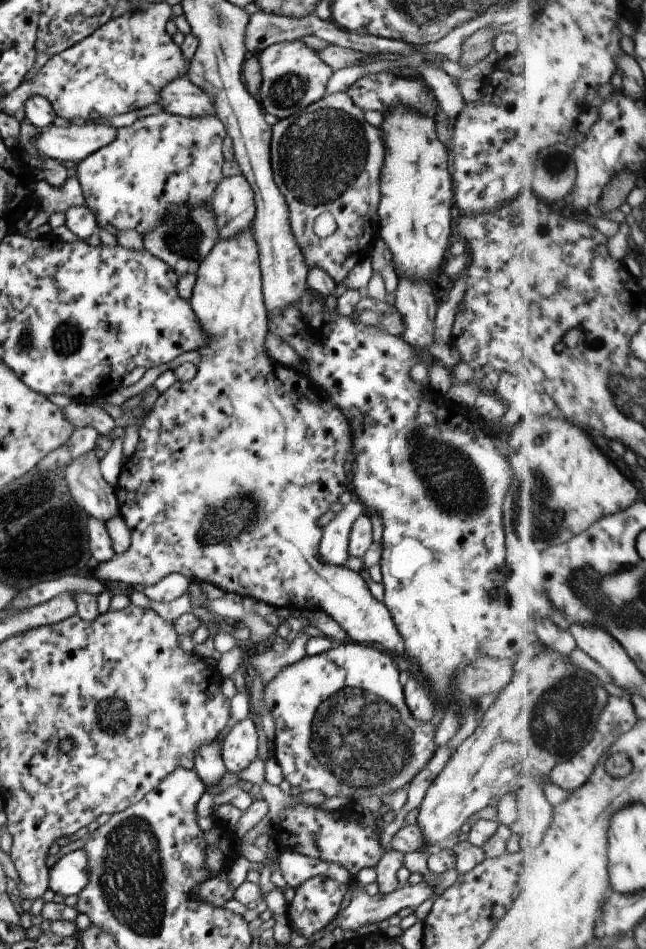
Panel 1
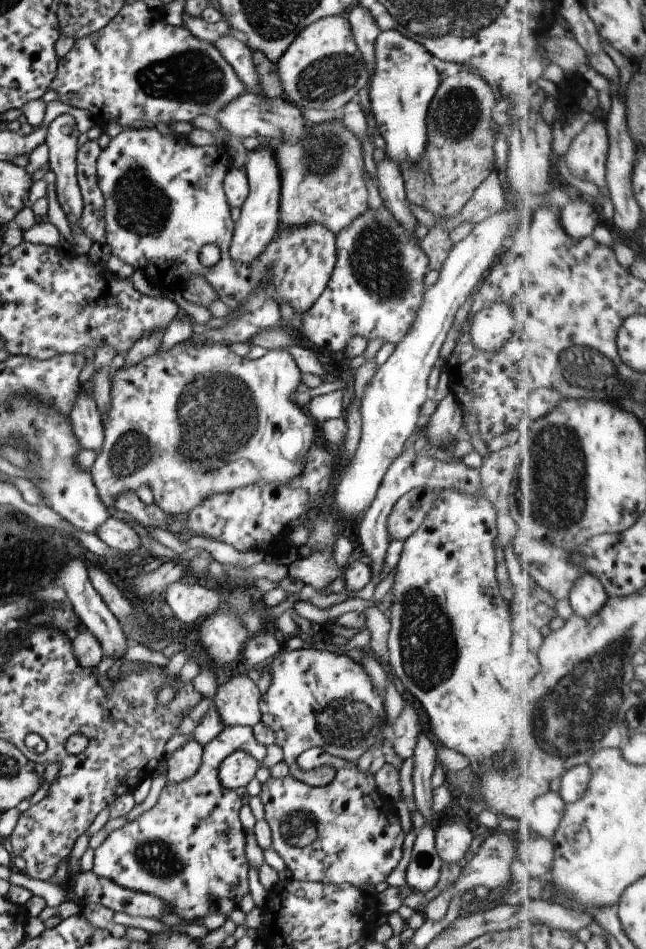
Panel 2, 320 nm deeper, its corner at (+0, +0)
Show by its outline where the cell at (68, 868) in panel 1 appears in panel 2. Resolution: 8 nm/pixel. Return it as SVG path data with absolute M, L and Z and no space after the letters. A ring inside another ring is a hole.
M223 727L215 738L202 746L201 762L193 776L177 784L166 782L153 807L107 835L94 850L91 870L97 876L112 880L122 889L157 897L168 907L169 913L174 912L179 916L183 924L195 924L207 914L219 912L228 916L232 910L237 910L238 902L248 893L249 866L244 853L246 834L237 817L241 806L240 798L234 791L221 786L218 781L218 766L226 756L238 750L250 754L262 766L265 747L255 741L251 727Z

